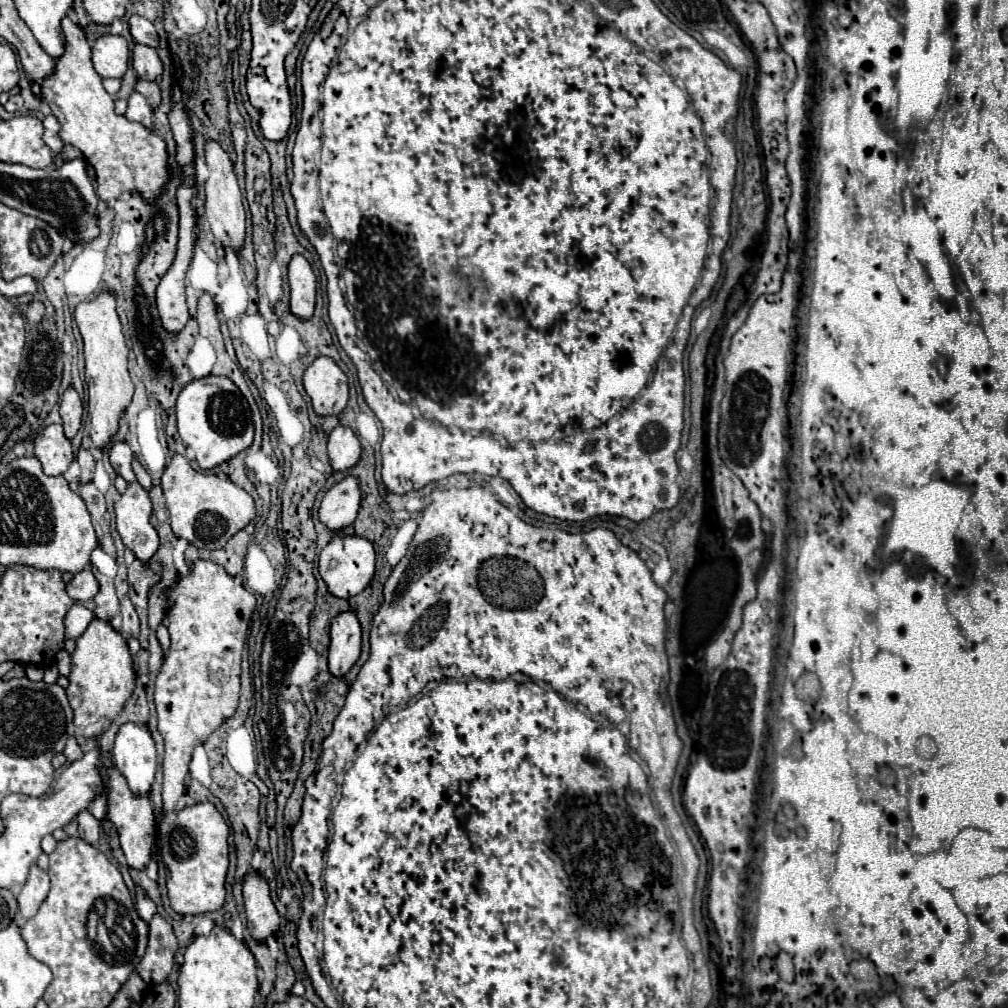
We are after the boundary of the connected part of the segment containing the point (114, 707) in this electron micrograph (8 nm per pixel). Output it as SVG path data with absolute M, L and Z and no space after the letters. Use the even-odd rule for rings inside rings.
M94 617L88 629L76 639L76 649L72 653L72 673L68 681L70 685L66 693L70 707L74 711L78 743L84 743L84 739L100 737L110 727L110 723L120 715L126 701L132 697L136 683L128 643L106 619Z

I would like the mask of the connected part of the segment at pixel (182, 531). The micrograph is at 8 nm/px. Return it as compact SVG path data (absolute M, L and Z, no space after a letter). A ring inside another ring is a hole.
M174 455L172 461L166 465L162 473L162 491L166 497L166 507L170 511L170 525L176 537L184 537L198 549L220 549L226 545L226 541L238 533L242 527L246 527L254 517L256 517L256 507L254 499L240 487L236 487L230 479L220 479L216 473L200 473L190 467L188 459L182 455Z

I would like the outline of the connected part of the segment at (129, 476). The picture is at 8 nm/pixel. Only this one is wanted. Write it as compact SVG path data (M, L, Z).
M114 443L108 451L108 459L110 459L110 465L114 467L114 471L118 475L122 475L126 481L134 481L134 471L130 467L132 463L132 449L126 445L126 443Z

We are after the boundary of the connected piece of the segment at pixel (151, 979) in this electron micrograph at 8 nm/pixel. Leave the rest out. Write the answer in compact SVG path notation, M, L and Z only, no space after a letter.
M154 915L150 921L148 947L146 947L146 955L142 957L140 977L148 985L164 981L174 965L176 949L178 949L178 941L176 935L172 933L172 927L160 915Z

